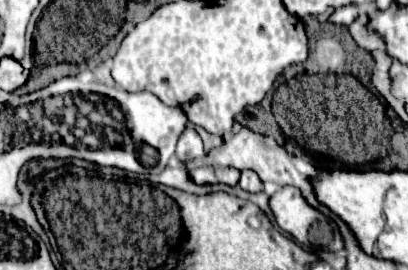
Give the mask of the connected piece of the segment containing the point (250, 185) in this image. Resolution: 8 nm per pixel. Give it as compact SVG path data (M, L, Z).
M242 171L242 175L240 175L240 183L238 183L244 191L250 191L250 193L258 193L258 191L262 191L262 181L258 179L258 175L256 173L252 173L252 171Z

